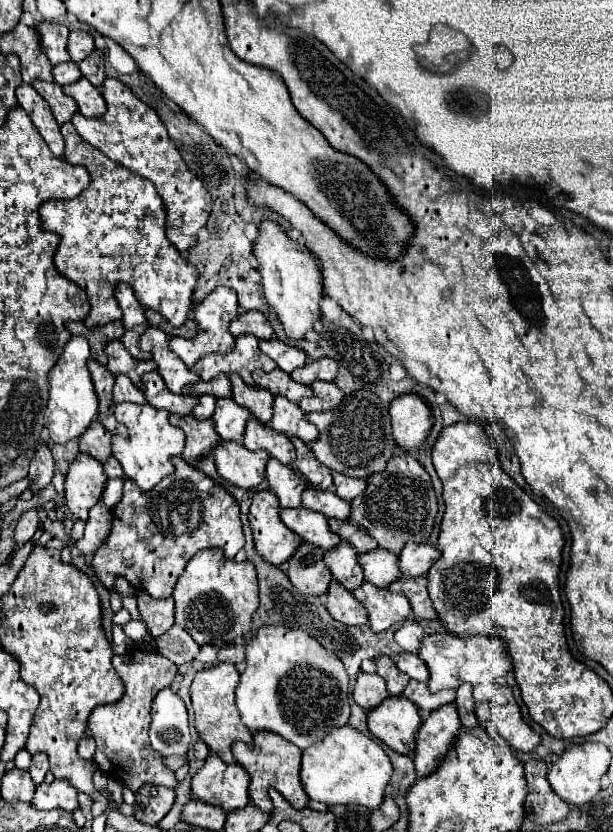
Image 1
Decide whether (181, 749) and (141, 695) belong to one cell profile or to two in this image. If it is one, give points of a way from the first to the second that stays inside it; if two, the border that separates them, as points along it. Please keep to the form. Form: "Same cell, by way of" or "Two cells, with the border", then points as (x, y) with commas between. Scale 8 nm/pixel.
Two cells, with the border (164, 757), (151, 748), (148, 731), (151, 725), (151, 708), (155, 696), (165, 688), (172, 688)

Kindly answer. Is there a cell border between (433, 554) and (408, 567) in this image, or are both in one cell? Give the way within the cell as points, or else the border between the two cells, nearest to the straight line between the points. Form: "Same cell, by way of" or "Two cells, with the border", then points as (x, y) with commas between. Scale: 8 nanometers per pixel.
Same cell, by way of (410, 560)

